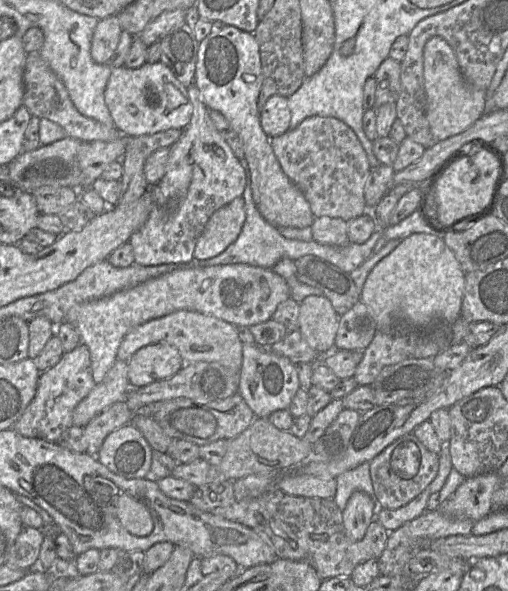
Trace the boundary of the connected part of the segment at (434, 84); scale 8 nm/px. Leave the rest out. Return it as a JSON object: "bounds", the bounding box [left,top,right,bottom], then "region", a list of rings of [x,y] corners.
{"bounds":[424,36,486,142],"region":[[[440,36],[431,37],[424,47],[426,118],[435,142],[457,135],[484,115],[486,91],[468,85],[451,46]]]}

